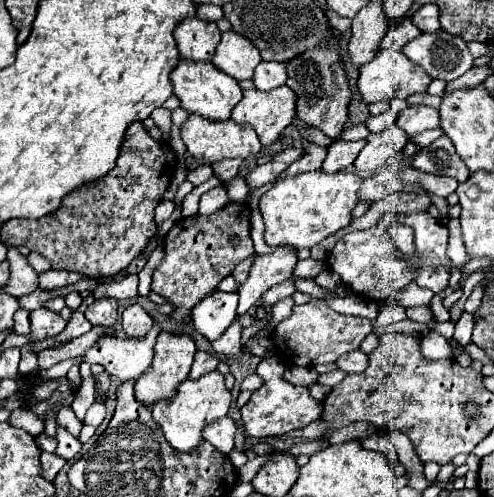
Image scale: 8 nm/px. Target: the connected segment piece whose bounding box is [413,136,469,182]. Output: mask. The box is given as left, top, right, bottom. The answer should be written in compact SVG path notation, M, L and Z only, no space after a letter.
M447 136L437 138L431 146L421 148L413 160L413 166L431 174L443 174L465 182L469 178L469 170L463 160L457 156L453 142Z

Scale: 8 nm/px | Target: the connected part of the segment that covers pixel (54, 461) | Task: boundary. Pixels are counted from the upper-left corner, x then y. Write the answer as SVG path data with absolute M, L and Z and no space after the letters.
M41 452L41 466L43 466L43 478L47 480L55 480L57 472L65 466L65 458L57 456L57 454L49 454L49 452Z

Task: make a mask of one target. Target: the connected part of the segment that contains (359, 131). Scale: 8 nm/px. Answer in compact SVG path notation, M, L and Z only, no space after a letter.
M355 124L355 126L349 126L347 130L343 130L341 134L341 140L359 140L359 138L367 138L369 130L365 124Z

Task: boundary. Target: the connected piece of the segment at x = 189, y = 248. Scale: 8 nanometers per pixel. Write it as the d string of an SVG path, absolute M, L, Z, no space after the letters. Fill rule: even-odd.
M229 202L215 214L181 218L165 236L165 258L161 266L153 272L151 288L175 306L177 324L187 324L191 320L191 310L195 308L195 304L213 294L217 290L217 284L227 278L241 260L253 254L249 216L251 208L247 204ZM229 236L239 236L239 246L231 246Z

